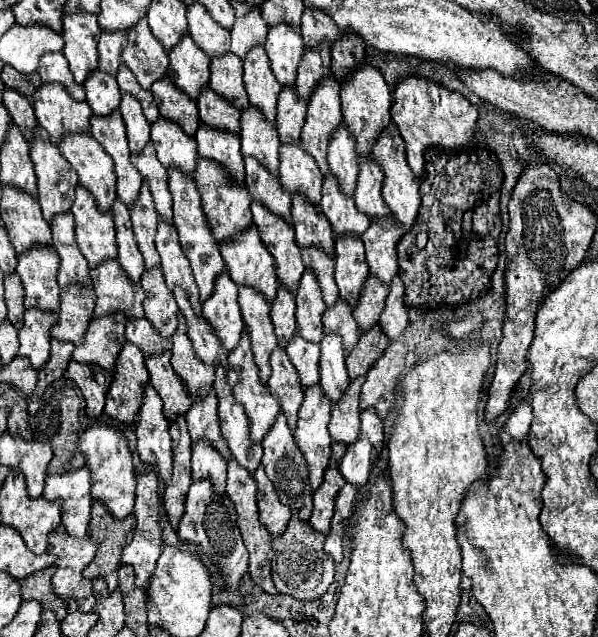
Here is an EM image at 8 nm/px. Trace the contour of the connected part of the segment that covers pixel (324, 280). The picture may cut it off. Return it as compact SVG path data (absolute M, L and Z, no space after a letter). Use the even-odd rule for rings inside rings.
M307 247L301 251L303 257L303 265L311 271L315 271L315 277L319 281L321 293L323 293L323 301L325 305L335 305L337 297L339 297L339 289L335 285L335 261L331 257L327 257L323 251L315 249L315 247Z

